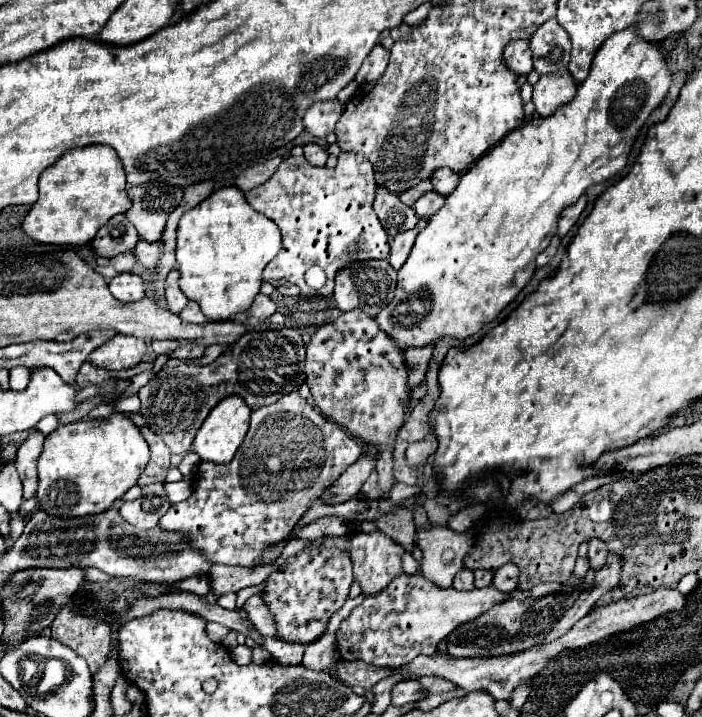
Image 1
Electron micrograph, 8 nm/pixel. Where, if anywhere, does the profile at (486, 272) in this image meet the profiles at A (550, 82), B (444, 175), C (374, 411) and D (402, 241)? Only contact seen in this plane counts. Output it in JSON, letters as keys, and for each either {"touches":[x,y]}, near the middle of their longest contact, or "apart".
{"A":{"touches":[561,107]},"B":{"touches":[456,187]},"C":{"touches":[387,335]},"D":{"touches":[412,245]}}

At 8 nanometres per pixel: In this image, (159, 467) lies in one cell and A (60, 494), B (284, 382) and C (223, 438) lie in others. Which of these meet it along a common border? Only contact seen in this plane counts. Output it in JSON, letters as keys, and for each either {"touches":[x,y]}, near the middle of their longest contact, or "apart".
{"A":{"touches":[148,446]},"B":{"touches":[160,437]},"C":"apart"}

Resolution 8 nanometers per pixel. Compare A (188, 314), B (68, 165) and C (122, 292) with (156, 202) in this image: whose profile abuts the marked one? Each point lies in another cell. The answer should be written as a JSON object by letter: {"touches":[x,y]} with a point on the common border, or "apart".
{"A":"apart","B":{"touches":[129,198]},"C":"apart"}

